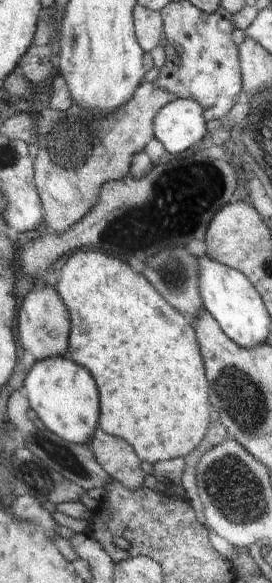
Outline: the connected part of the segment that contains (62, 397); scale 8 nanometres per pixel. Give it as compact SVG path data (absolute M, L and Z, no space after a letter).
M53 356L48 359L37 360L26 374L22 392L28 399L29 405L37 413L37 422L49 431L57 434L65 441L74 444L87 444L97 432L100 416L100 395L98 387L85 366L74 362L69 356Z

